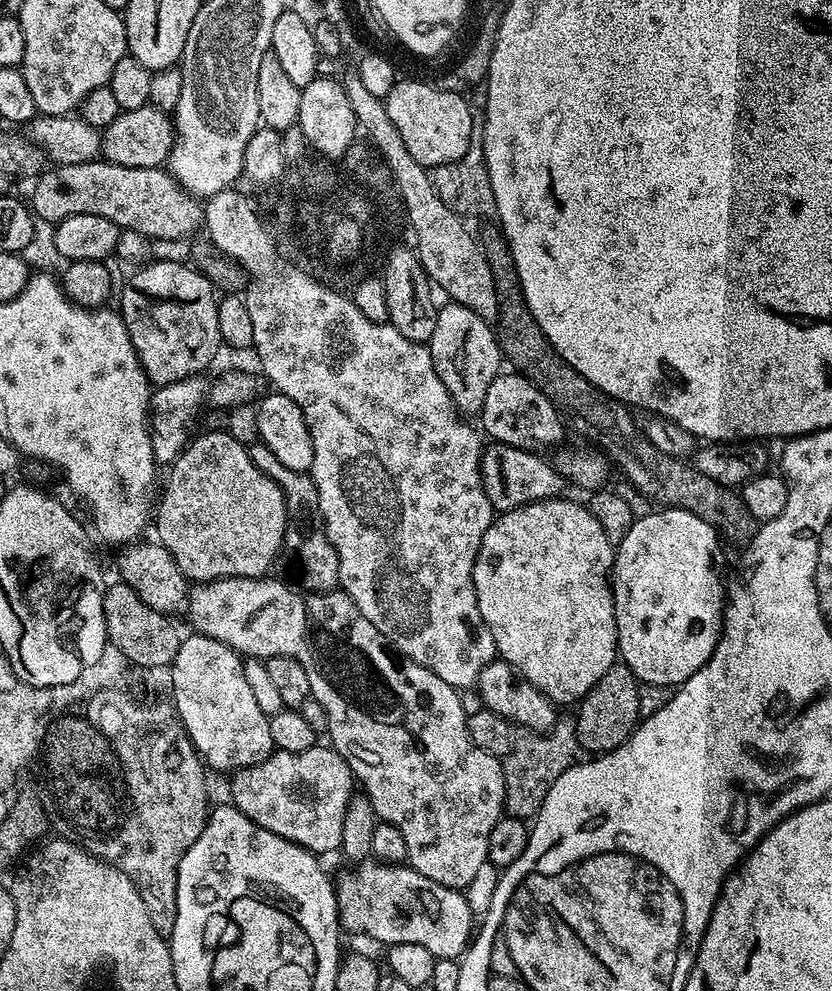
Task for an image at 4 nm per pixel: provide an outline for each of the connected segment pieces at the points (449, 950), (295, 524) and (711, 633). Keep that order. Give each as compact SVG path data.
M368 858L357 863L353 872L344 872L335 877L336 905L340 911L340 927L345 933L357 932L360 936L369 936L383 946L414 942L418 946L426 946L430 954L442 960L456 960L463 957L474 935L474 913L467 904L463 891L447 888L438 882L430 882L422 874L418 874L407 863L381 864L375 858Z
M259 442L247 445L250 454L250 462L266 474L282 490L282 498L286 502L286 530L284 531L283 551L288 552L292 559L292 568L300 579L299 587L309 593L331 592L339 585L338 554L332 543L328 541L328 535L324 533L324 522L320 519L320 507L318 506L318 490L314 486L311 475L307 472L290 470L282 466L274 454L264 444Z
M661 507L650 514L633 519L630 534L626 534L626 538L622 538L622 542L615 545L610 583L612 585L612 608L616 612L616 646L619 659L636 675L640 684L657 684L666 689L685 684L714 654L716 643L720 640L720 633L724 626L724 605L726 603L726 580L725 577L720 577L720 560L716 557L720 544L722 545L721 537L709 524L702 522L702 518L681 508Z

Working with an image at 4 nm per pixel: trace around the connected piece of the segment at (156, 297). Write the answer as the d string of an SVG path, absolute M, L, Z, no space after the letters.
M160 258L153 259L151 264L145 264L137 267L136 272L128 281L124 284L124 289L120 292L120 305L118 305L118 311L122 319L126 330L130 334L130 342L134 342L134 350L138 354L138 358L142 362L144 367L144 373L149 378L149 381L153 385L159 386L162 384L169 384L170 382L178 382L179 380L185 380L191 376L201 375L205 370L204 367L219 354L220 348L222 349L222 341L220 338L220 331L218 330L218 292L217 289L212 287L212 283L202 275L202 273L196 269L191 263L185 262L185 264L179 264L176 260L160 260Z

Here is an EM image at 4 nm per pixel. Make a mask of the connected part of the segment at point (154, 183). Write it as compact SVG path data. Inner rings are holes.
M97 158L81 164L61 164L39 173L35 181L36 193L30 199L35 215L44 220L59 222L74 214L98 214L98 218L110 218L116 227L123 230L138 230L138 234L148 237L153 242L159 240L180 240L191 232L200 232L204 223L204 204L192 193L186 191L172 177L172 173L159 168L135 168L118 166L103 158Z

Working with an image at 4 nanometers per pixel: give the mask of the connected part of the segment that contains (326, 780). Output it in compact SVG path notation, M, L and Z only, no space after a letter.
M317 746L301 752L273 751L261 764L237 768L231 773L230 803L250 822L286 838L308 852L336 852L342 842L346 806L354 794L350 766L331 746Z

